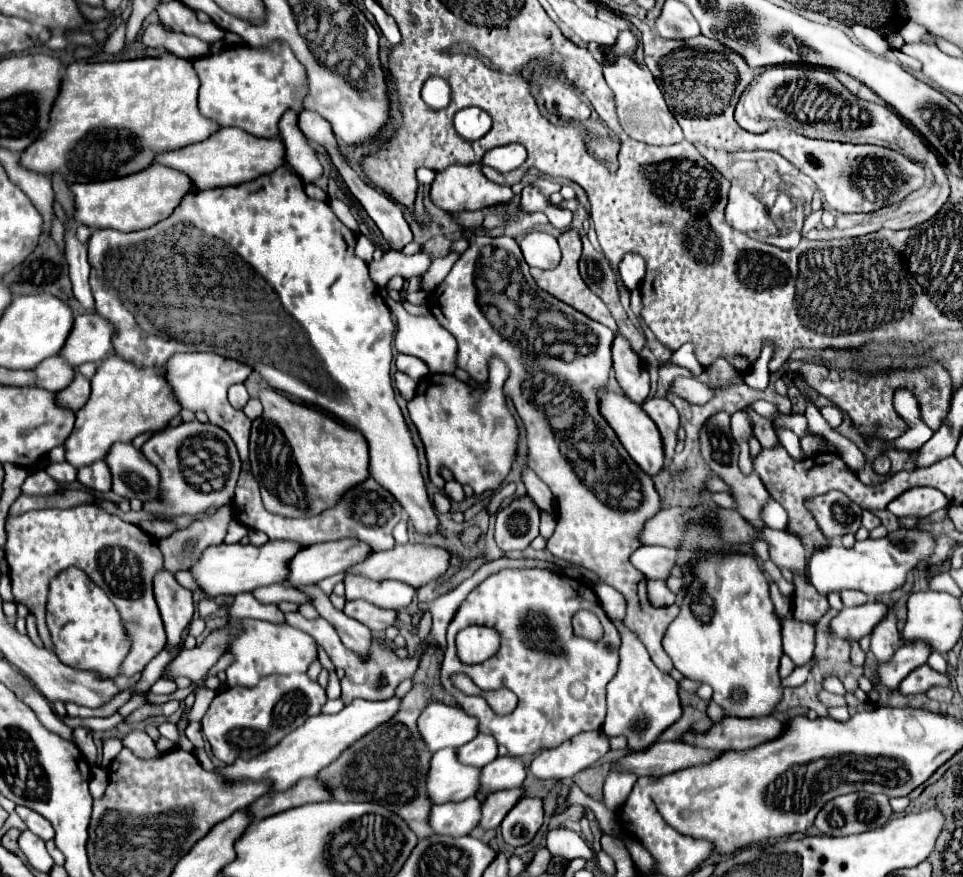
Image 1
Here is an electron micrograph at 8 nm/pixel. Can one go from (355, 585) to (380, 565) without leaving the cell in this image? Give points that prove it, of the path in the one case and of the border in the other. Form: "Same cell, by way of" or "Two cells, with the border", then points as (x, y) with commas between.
Two cells, with the border (347, 573), (350, 573), (351, 575), (367, 576), (367, 579), (377, 581), (399, 580), (400, 582), (410, 584), (411, 587), (417, 589)

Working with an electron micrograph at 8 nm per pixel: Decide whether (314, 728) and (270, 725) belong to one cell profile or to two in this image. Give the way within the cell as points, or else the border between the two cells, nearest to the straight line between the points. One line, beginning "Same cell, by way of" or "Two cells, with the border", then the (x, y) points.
Two cells, with the border (251, 760), (263, 754), (266, 750), (274, 748), (287, 735), (290, 735), (290, 732), (303, 726), (307, 719), (321, 713)

